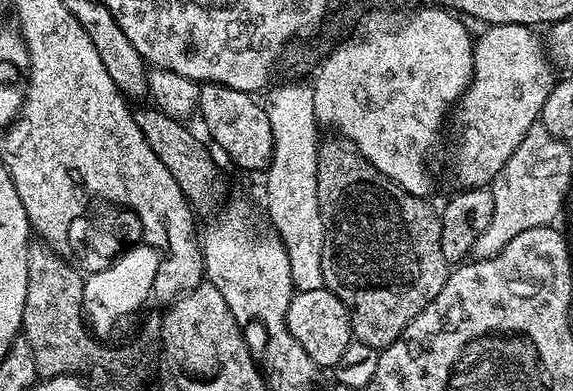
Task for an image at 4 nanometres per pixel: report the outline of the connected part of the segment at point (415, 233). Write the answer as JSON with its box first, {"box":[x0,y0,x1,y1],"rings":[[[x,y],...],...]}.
{"box":[316,139,448,350],"rings":[[[333,139],[319,143],[316,162],[316,194],[324,222],[324,254],[320,258],[322,282],[349,310],[353,339],[381,350],[396,342],[412,318],[444,290],[448,265],[440,250],[442,217],[427,197],[404,190],[376,170],[373,159],[363,155],[349,140]]]}

